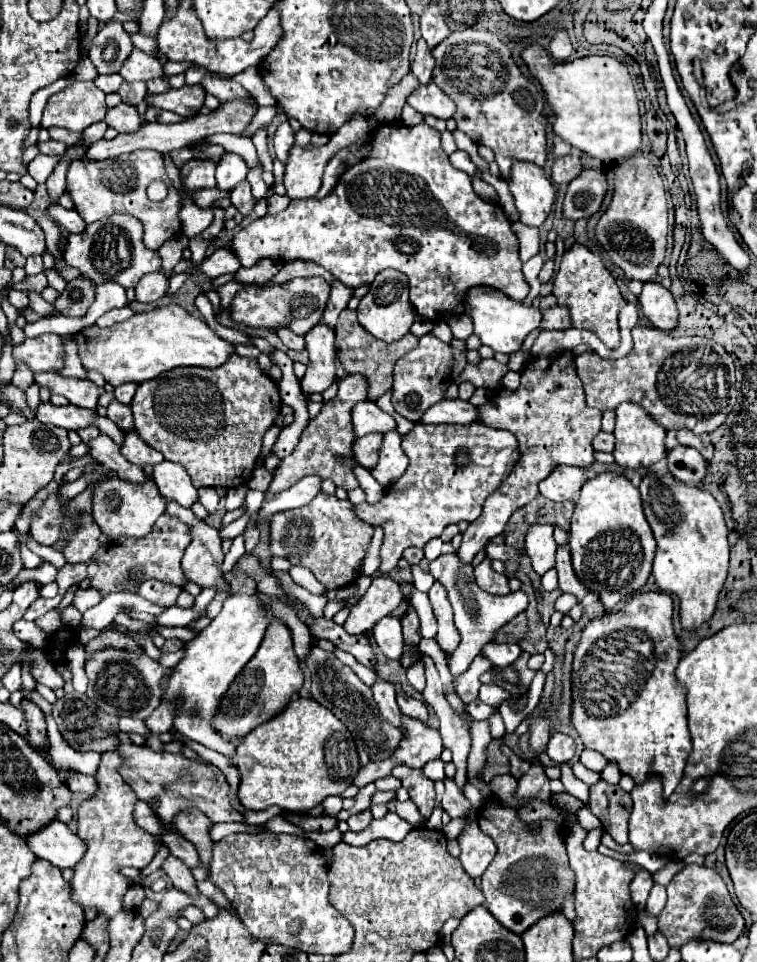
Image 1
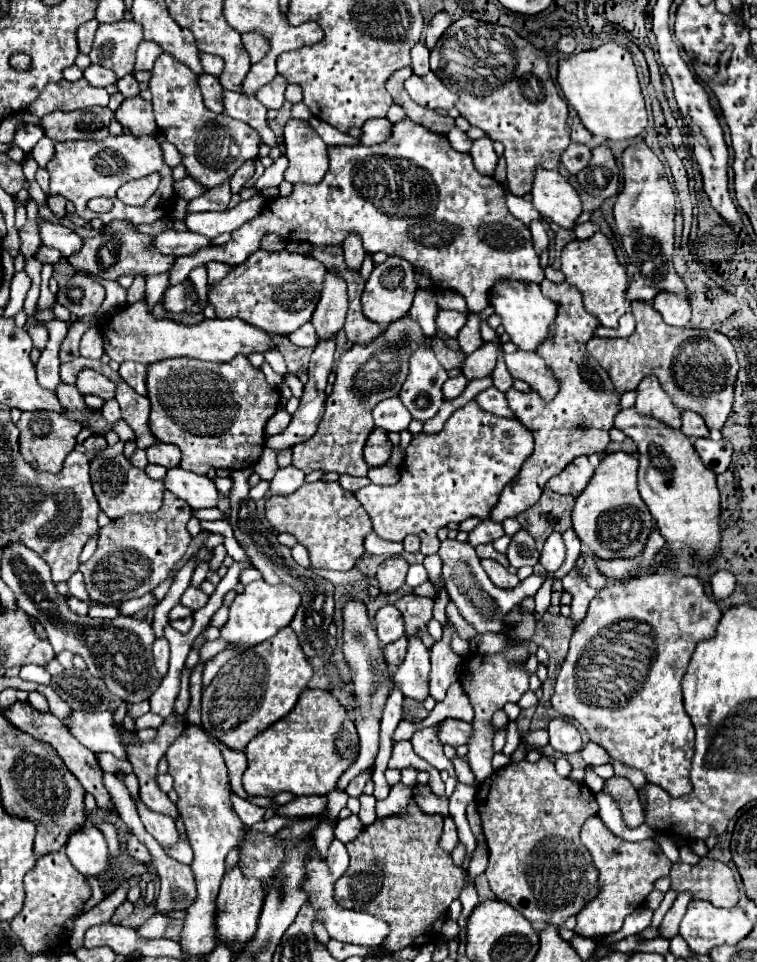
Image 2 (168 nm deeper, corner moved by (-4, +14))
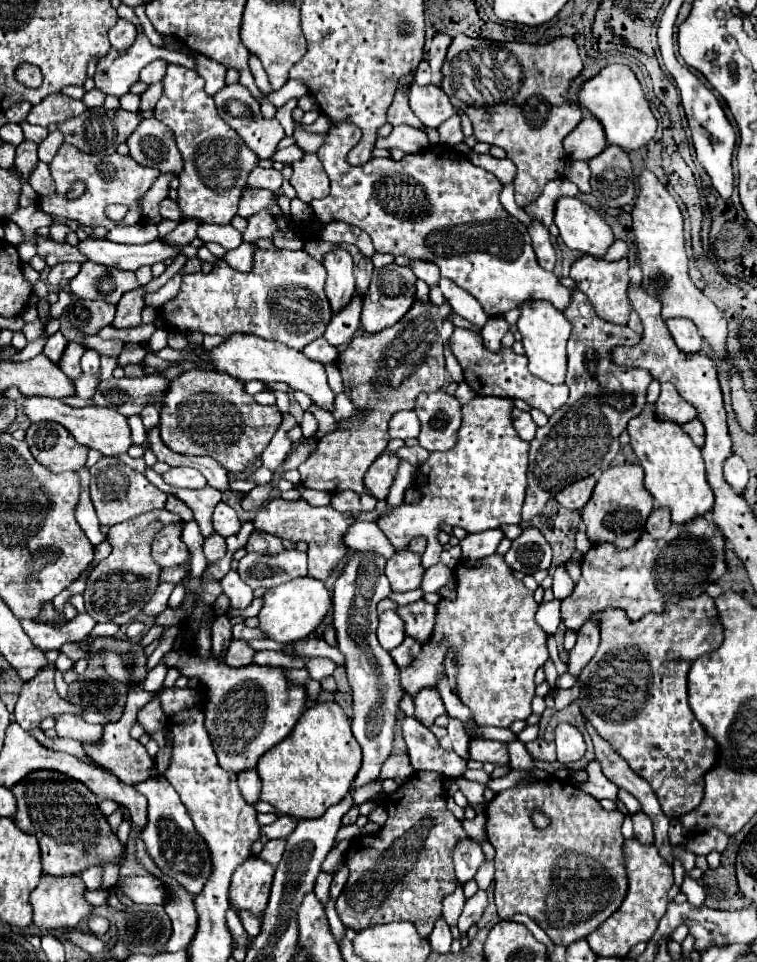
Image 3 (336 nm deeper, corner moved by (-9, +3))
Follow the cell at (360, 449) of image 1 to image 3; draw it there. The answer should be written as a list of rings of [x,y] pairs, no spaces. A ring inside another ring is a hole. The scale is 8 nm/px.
[[[387,451],[383,455],[379,455],[365,475],[367,491],[377,499],[385,499],[387,493],[389,493],[389,487],[393,485],[397,467],[399,467],[399,457],[397,455],[391,455]]]

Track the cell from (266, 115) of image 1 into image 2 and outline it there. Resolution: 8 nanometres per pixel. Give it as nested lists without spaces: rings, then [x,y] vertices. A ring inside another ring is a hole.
[[[158,56],[148,86],[152,92],[158,128],[162,130],[164,138],[182,154],[182,166],[186,168],[188,176],[194,178],[204,190],[226,184],[246,160],[254,160],[258,156],[258,132],[242,120],[210,112],[202,102],[198,76],[194,76],[194,72],[190,72],[190,68],[178,62],[174,56]]]

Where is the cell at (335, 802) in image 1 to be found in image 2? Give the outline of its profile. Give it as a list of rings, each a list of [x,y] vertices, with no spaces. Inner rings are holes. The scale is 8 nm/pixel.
[[[304,796],[304,798],[294,798],[292,802],[280,806],[276,810],[278,816],[284,818],[298,818],[298,816],[312,816],[312,814],[320,814],[324,812],[328,806],[326,798],[320,796]]]

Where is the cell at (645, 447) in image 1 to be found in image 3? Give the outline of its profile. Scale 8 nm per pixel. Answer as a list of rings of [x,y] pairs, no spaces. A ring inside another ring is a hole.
[[[663,383],[661,395],[655,403],[655,415],[657,415],[657,419],[665,419],[665,421],[673,421],[677,425],[683,425],[683,423],[695,419],[697,411],[687,401],[681,399],[681,395],[673,387],[673,383]]]

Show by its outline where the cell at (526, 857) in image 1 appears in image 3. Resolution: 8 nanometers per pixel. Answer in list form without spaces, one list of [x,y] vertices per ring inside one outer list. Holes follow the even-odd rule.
[[[541,779],[521,781],[515,787],[497,793],[493,801],[487,803],[485,815],[487,839],[495,847],[495,905],[501,919],[525,913],[551,937],[555,945],[571,945],[577,939],[585,939],[619,909],[627,891],[627,877],[621,859],[621,811],[605,811],[593,795],[581,791],[569,781]],[[535,809],[549,819],[545,829],[535,827],[531,819]]]

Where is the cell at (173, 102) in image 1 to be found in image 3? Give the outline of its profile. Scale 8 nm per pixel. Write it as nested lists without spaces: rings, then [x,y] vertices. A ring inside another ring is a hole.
[[[239,83],[225,85],[213,99],[215,99],[215,107],[217,107],[221,119],[225,119],[225,123],[229,123],[241,135],[241,139],[247,143],[247,147],[251,151],[257,151],[257,155],[261,159],[269,159],[275,153],[277,143],[285,137],[283,127],[279,125],[277,119],[269,119],[267,121],[267,119],[261,117],[259,103],[249,95],[249,91],[245,87],[241,87]]]

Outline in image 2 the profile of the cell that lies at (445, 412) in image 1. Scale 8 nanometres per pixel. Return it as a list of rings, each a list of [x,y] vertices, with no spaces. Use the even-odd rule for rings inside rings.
[[[490,386],[490,388],[484,390],[484,392],[480,392],[480,394],[474,398],[474,402],[478,402],[484,410],[488,410],[488,412],[492,412],[492,414],[496,414],[496,416],[514,418],[514,412],[510,410],[510,406],[508,406],[508,402],[506,402],[506,394],[500,392],[500,390],[494,388],[494,386]]]

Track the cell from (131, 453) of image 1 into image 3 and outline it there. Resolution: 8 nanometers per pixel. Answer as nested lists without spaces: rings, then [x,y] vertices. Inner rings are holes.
[[[171,467],[167,473],[163,473],[163,481],[171,487],[187,487],[187,489],[203,489],[207,485],[207,479],[189,467]]]

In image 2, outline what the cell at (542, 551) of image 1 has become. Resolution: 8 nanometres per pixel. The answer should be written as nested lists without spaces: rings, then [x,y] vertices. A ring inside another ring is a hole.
[[[554,532],[544,544],[544,550],[542,550],[542,556],[540,556],[540,564],[548,572],[554,572],[554,570],[558,570],[564,564],[564,556],[566,556],[566,548],[564,548],[562,536],[558,532]]]

